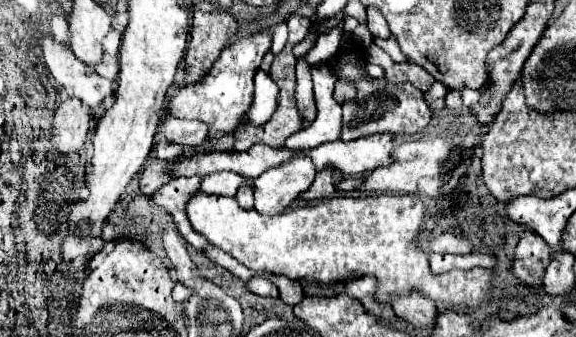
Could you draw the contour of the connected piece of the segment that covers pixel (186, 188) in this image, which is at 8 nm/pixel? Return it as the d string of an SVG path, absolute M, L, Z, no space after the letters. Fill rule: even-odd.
M176 177L176 179L168 181L166 185L162 185L158 191L154 191L152 201L172 215L180 235L192 247L196 247L198 251L204 251L208 241L202 235L198 235L196 231L192 231L192 225L188 223L188 217L184 211L188 199L200 189L200 181L202 181L202 177Z

